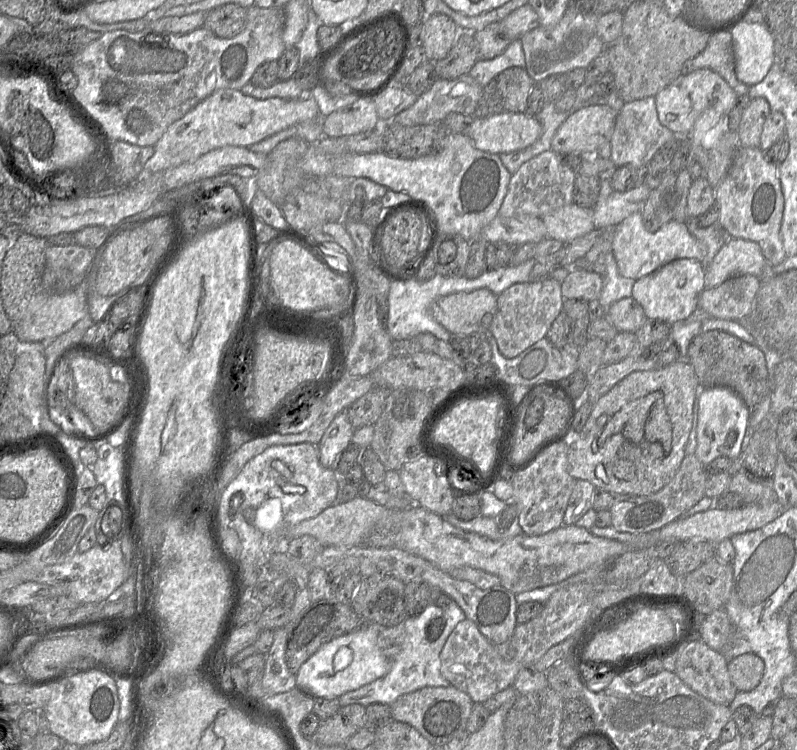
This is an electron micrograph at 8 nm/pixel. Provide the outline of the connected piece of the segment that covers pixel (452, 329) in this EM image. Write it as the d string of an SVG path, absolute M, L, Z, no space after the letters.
M487 289L457 292L432 303L432 315L452 335L488 332L497 309L497 295Z

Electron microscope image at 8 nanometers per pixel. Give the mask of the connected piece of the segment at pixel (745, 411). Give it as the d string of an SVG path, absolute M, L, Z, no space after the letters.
M728 387L702 388L699 391L697 428L697 459L707 466L715 459L725 456L731 460L741 454L741 446L749 426L750 410L742 399Z

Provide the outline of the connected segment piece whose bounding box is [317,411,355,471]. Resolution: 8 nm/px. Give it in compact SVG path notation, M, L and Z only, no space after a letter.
M346 411L335 416L317 445L323 467L336 471L338 458L352 441L354 431Z

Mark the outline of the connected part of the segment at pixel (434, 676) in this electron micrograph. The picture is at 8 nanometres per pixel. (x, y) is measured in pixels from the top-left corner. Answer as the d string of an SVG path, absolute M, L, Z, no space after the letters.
M453 600L445 607L428 605L418 616L406 618L404 621L405 639L401 651L391 660L390 669L381 678L338 698L341 707L359 704L391 705L400 696L425 687L448 687L451 684L440 671L440 652L456 625L465 620L463 610Z

